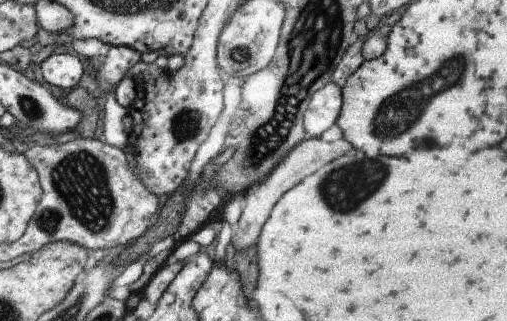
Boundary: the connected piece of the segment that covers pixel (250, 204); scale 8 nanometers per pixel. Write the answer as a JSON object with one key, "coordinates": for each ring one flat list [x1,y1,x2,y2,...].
{"coordinates":[[307,138,298,143,259,183,256,193,246,195,245,207,241,217,234,228,233,244,235,251,247,249,257,243,262,227,271,215,271,210,280,197,287,193,288,189,301,183,305,177,315,173,320,167,332,162,334,159,345,155,353,149,352,145,344,138,336,142,324,142,320,138]]}

